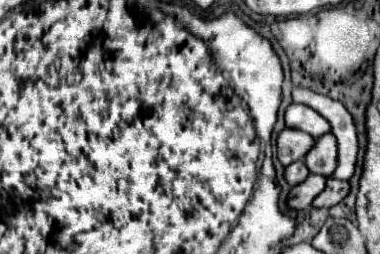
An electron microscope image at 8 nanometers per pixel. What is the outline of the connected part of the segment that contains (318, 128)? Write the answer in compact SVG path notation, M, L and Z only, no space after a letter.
M289 104L285 110L285 126L307 132L313 138L319 138L329 132L329 122L305 104Z

